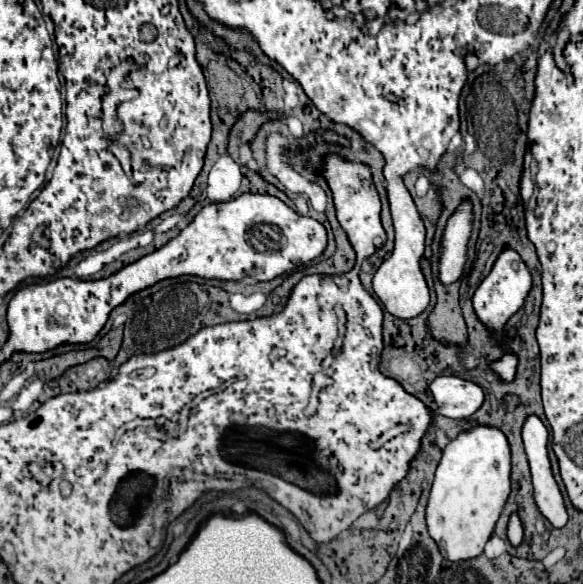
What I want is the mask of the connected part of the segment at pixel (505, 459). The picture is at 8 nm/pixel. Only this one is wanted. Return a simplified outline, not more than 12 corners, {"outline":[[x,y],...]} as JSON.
{"outline":[[452,439],[426,523],[448,561],[482,555],[510,495],[510,445]]}

